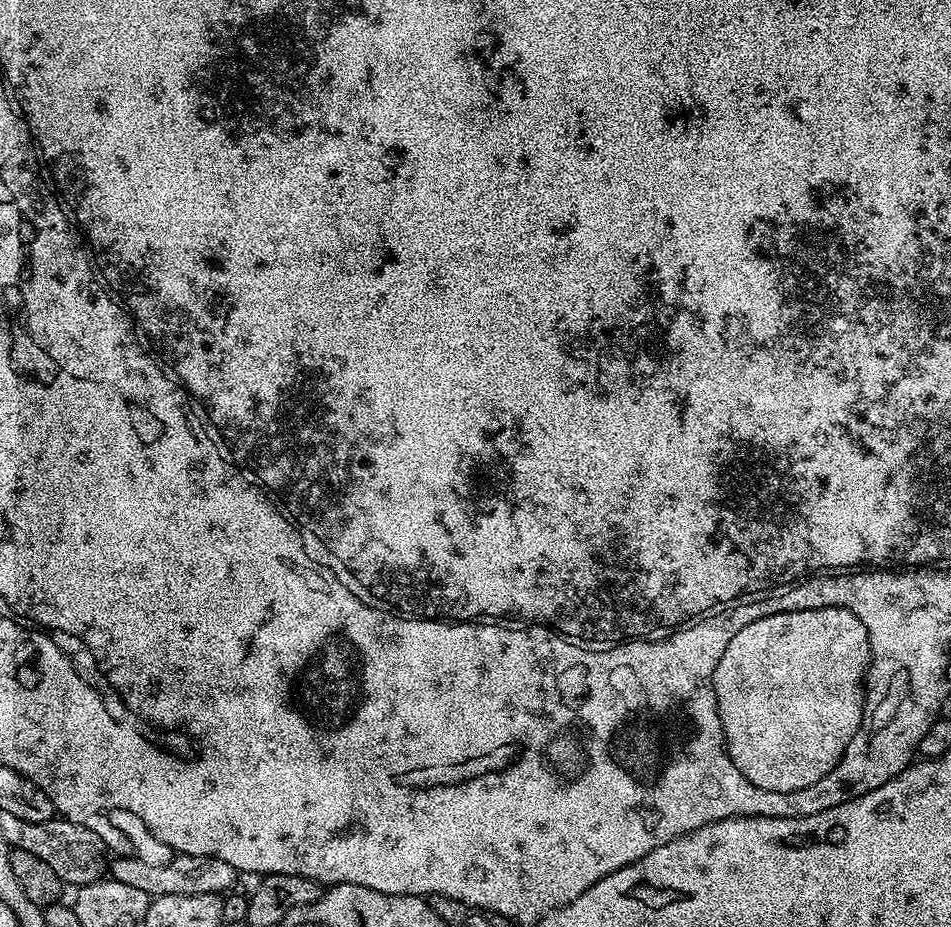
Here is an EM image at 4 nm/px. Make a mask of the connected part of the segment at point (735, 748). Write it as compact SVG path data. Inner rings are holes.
M815 608L814 610L794 610L793 612L779 612L770 614L766 618L758 618L758 622L750 622L750 626L742 626L734 638L730 638L730 646L726 646L726 654L718 658L718 666L712 675L712 689L716 691L716 709L722 722L724 731L724 744L728 747L730 758L734 766L754 786L771 792L804 792L806 786L814 786L821 778L826 778L830 770L842 758L850 738L858 730L858 726L864 722L864 697L866 695L866 681L868 678L868 666L872 662L870 650L870 638L866 634L866 626L850 614L845 608Z

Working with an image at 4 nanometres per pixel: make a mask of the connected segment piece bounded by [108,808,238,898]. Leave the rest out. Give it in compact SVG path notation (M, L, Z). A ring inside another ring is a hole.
M126 810L108 813L108 823L117 828L132 843L136 856L128 856L125 860L111 861L111 879L126 882L126 886L134 886L145 892L149 898L166 894L228 894L237 887L238 873L230 862L222 862L209 856L191 856L185 852L173 853L171 848L161 844L148 827L138 818L138 814L130 814Z

